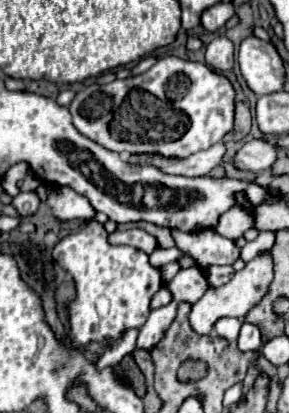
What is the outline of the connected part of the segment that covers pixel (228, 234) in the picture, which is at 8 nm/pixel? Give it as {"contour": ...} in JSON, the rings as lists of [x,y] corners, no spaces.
{"contour":[[[232,207],[228,213],[224,213],[220,217],[220,225],[214,231],[218,231],[218,234],[228,239],[236,240],[243,237],[247,230],[253,228],[253,225],[254,218],[252,213]]]}

